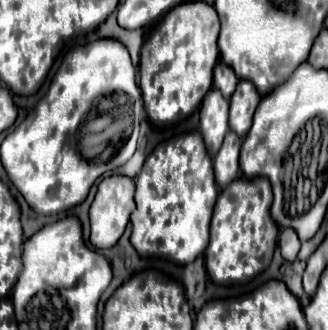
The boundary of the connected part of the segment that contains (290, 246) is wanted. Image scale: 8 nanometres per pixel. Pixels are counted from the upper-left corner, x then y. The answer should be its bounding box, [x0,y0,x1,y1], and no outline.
[278,228,300,262]

